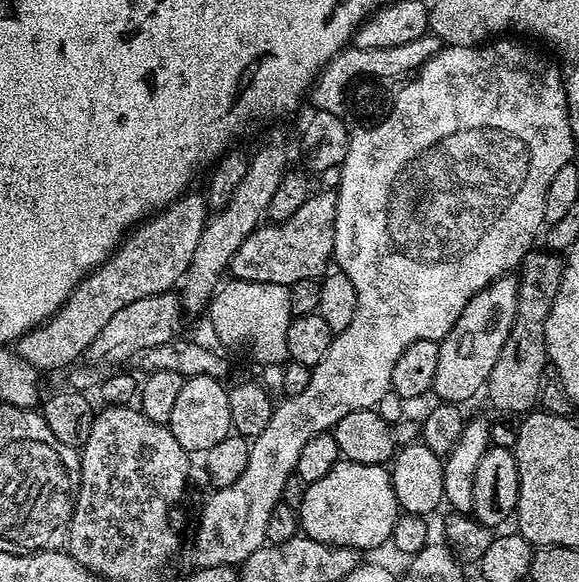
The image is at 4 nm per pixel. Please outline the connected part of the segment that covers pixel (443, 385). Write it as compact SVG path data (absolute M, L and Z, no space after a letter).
M514 273L492 281L464 305L464 313L460 313L456 325L452 325L450 332L438 343L440 361L436 365L432 391L435 396L438 394L441 402L466 405L477 391L485 388L492 365L496 365L496 357L500 357L500 349L504 349L504 341L508 341L508 333L512 333L517 308L518 277Z

